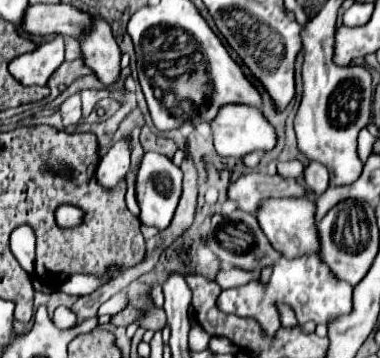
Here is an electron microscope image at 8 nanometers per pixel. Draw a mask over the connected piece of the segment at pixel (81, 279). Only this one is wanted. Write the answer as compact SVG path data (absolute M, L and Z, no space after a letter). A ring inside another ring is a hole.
M71 275L65 283L63 283L63 291L69 295L87 295L93 293L95 289L99 289L105 281L97 279L97 277L87 277L87 275Z

